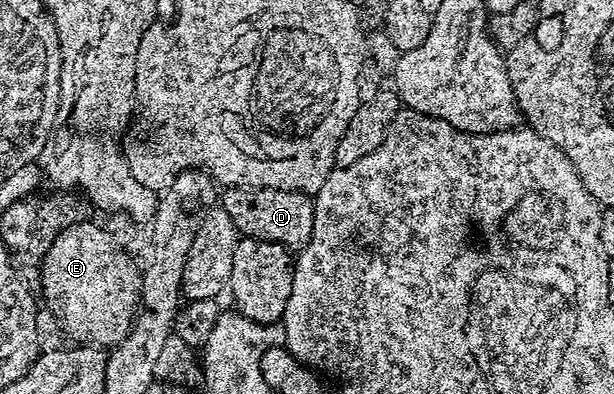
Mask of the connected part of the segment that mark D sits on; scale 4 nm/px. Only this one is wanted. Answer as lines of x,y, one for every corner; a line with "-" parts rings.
257,188
251,194
228,194
222,207
234,218
241,237
281,244
289,250
303,250
316,235
316,202
309,193
287,192
281,188

